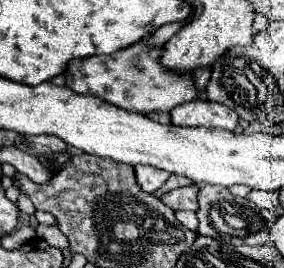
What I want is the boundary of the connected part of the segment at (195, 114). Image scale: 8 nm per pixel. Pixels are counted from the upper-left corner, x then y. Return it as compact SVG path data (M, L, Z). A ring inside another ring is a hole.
M196 99L190 103L176 105L170 111L174 125L190 125L190 127L214 127L214 129L236 129L238 115L222 103L214 103L208 99Z

